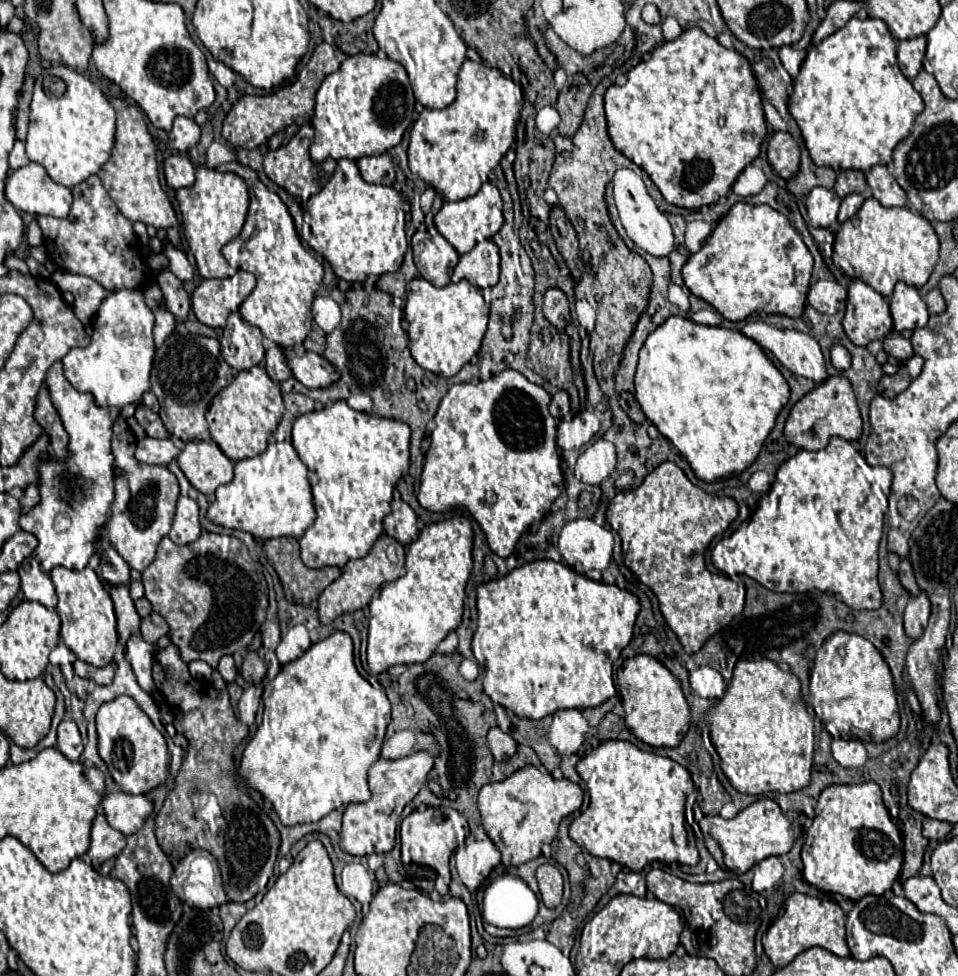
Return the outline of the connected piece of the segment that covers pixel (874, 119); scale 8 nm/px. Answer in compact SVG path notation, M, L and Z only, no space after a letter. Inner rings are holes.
M851 18L841 30L813 46L801 64L801 72L793 84L793 96L789 98L789 112L803 134L805 146L809 144L811 160L835 172L839 172L839 168L867 172L875 164L889 164L893 148L909 136L915 116L921 114L921 110L923 100L919 92L897 66L897 44L887 24L875 18Z

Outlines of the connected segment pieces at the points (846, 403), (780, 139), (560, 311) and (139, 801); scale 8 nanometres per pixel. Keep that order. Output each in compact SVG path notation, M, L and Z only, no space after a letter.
M831 376L823 384L815 386L807 396L803 396L791 410L785 424L785 438L803 450L821 450L833 438L857 440L861 436L861 414L857 408L855 394L845 376Z
M775 132L767 144L767 158L775 174L789 180L799 172L799 146L789 132Z
M551 288L551 290L545 292L543 314L545 314L545 318L547 318L557 330L561 330L561 332L563 332L565 326L571 322L567 296L565 296L559 288Z
M125 792L107 794L101 806L105 810L107 822L125 836L135 834L153 812L153 804L147 796L133 796Z

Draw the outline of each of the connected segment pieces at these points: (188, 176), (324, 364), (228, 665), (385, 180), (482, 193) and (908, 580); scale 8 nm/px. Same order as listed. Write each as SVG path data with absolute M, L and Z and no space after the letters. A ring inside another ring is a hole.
M173 154L165 160L165 178L171 188L189 188L195 182L195 168L187 156Z
M287 350L287 360L293 376L307 388L327 388L341 378L337 368L315 352L305 352L305 356L299 358L293 350Z
M223 656L221 662L219 662L219 666L217 666L217 670L219 670L219 674L223 676L223 680L225 680L227 684L233 682L235 676L237 676L237 668L235 668L235 662L233 662L231 656Z
M389 154L359 158L357 166L359 166L363 180L369 184L391 186L395 182L395 168L393 168L393 160Z
M485 182L475 196L459 200L459 202L445 202L443 208L435 214L435 226L459 254L465 254L475 244L491 238L501 228L503 224L501 210L503 210L503 202L501 202L501 194L497 186L493 186L491 182Z
M907 558L901 562L897 576L899 576L899 582L901 582L901 586L903 586L903 588L905 588L905 590L907 590L911 596L921 592L921 590L919 590L919 586L917 586L917 582L915 582L913 568L911 568L911 564L909 564L909 560L907 560Z

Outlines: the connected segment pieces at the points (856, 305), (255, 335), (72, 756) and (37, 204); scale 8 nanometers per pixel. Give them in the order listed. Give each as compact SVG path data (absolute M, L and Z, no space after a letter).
M853 280L849 284L843 328L857 346L867 346L871 340L883 340L893 330L887 300L869 284Z
M237 312L229 316L219 342L221 342L221 354L225 362L237 372L249 370L261 364L265 358L261 330L257 326L247 324Z
M65 718L57 728L57 748L69 760L79 760L79 756L83 752L83 742L81 742L79 728L71 718Z
M27 164L9 174L5 184L7 200L33 216L65 218L71 210L71 188L53 182L41 164Z

